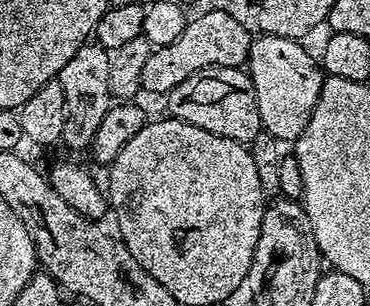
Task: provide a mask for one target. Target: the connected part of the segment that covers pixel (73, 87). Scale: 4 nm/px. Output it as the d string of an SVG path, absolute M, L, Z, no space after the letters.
M88 43L78 49L59 72L58 80L65 91L66 121L62 132L62 144L71 149L90 148L96 137L97 128L113 104L109 81L110 52L98 43Z

